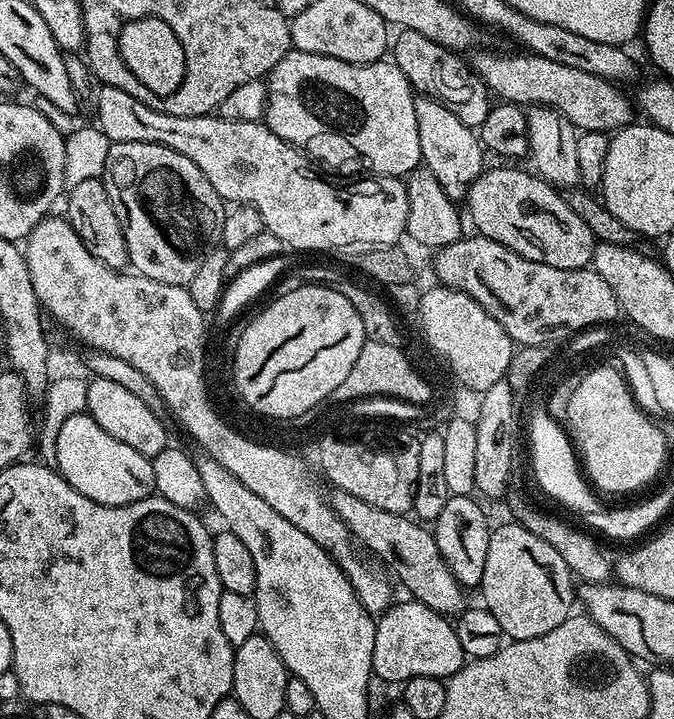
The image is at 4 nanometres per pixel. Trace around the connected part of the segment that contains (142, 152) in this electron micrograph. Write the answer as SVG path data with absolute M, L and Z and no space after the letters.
M113 142L110 154L106 154L106 183L114 214L118 214L126 238L129 265L146 278L187 286L202 258L206 258L211 248L217 247L226 211L225 201L220 199L214 186L206 182L206 174L202 174L186 154L178 154L178 150L170 150L161 144Z

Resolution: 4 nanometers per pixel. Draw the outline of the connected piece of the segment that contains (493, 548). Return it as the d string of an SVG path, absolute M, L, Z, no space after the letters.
M519 522L491 529L480 594L507 639L526 641L560 626L572 614L576 600L574 577L554 546L532 534Z

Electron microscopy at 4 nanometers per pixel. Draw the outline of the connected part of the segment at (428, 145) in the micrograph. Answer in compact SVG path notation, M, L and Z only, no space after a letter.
M416 96L416 101L414 102L414 118L418 118L418 142L420 143L420 158L423 167L428 168L430 174L434 174L434 178L438 178L438 182L442 182L442 186L451 200L457 202L463 201L468 195L468 185L473 184L486 168L486 163L484 164L486 149L480 143L479 135L473 129L467 128L448 109L448 105L441 104L438 100L431 100L429 96Z

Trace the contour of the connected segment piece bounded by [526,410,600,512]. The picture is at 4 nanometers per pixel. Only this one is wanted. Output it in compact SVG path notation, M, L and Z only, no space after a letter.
M537 410L535 413L535 420L526 422L526 430L528 430L528 448L532 451L532 472L536 475L541 490L550 499L557 500L558 503L565 504L576 512L598 511L600 504L596 501L597 493L590 487L578 463L578 453L565 425L555 420L547 410Z

